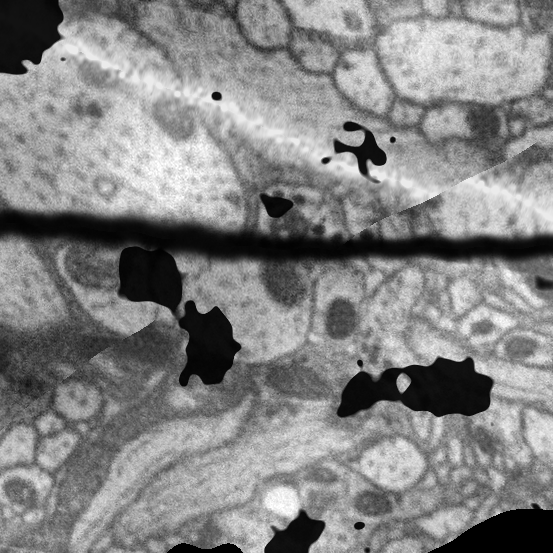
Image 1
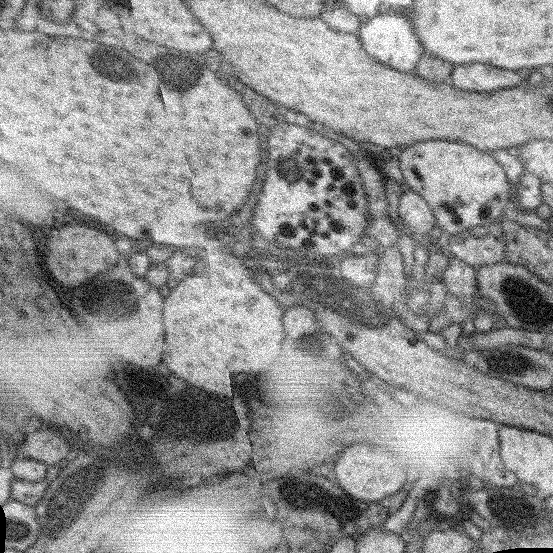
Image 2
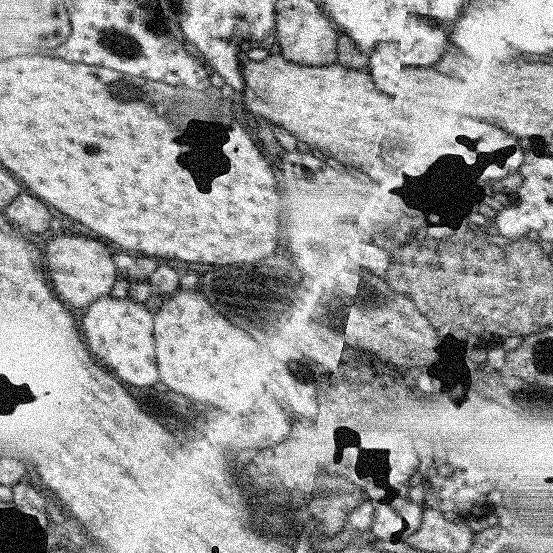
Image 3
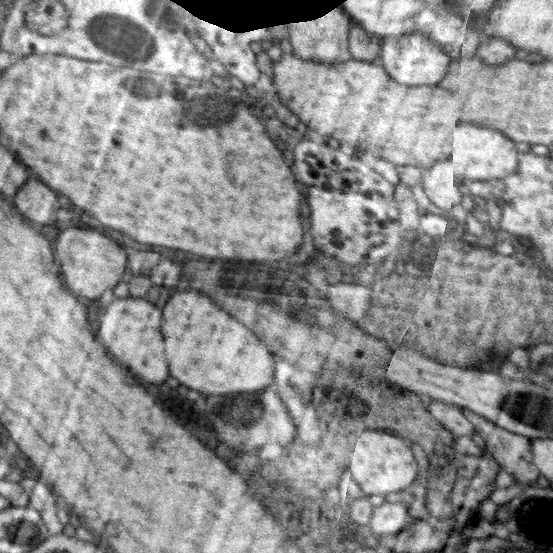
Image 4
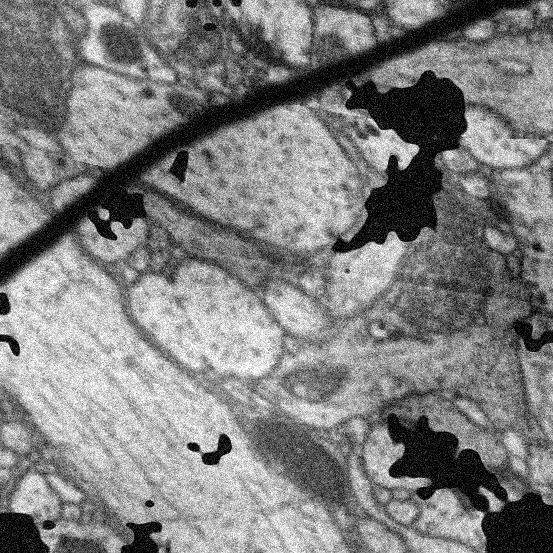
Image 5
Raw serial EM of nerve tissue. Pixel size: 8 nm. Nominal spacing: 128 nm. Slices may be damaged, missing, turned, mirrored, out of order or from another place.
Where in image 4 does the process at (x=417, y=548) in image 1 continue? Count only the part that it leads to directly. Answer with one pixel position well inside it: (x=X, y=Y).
(x=390, y=519)

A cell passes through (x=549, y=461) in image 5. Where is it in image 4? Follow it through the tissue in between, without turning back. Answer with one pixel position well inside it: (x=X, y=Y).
(x=514, y=453)

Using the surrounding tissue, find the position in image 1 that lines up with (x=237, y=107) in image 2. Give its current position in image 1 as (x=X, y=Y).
(x=235, y=168)

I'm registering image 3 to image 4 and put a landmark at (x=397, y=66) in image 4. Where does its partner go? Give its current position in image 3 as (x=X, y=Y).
(x=391, y=74)

